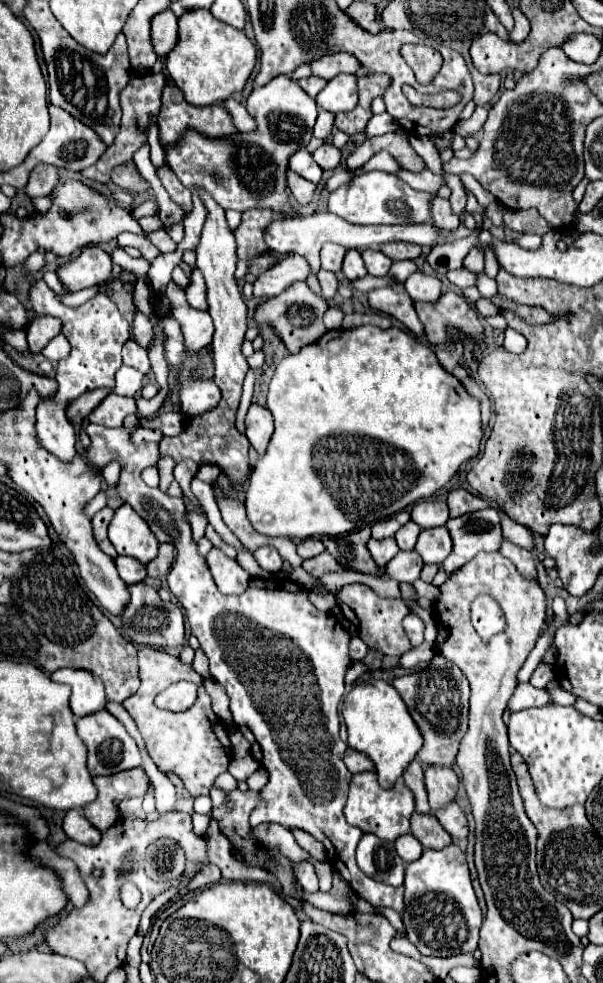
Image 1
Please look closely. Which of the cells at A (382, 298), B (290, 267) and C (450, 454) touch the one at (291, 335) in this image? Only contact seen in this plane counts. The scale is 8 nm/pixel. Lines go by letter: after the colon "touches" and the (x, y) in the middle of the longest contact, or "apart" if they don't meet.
A: apart
B: touches (286, 287)
C: touches (309, 344)

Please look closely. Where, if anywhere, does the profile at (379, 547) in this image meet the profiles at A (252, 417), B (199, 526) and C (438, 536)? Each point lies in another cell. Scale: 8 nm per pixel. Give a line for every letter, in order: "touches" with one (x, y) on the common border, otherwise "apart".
A: apart
B: apart
C: apart

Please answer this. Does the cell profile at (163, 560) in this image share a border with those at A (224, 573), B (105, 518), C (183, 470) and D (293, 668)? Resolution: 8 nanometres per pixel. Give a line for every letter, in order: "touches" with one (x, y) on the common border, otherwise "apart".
A: apart
B: apart
C: apart
D: touches (174, 557)

